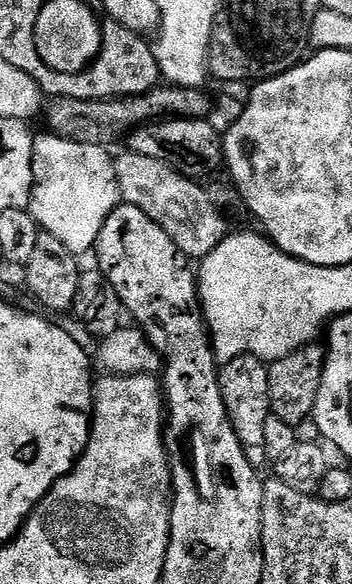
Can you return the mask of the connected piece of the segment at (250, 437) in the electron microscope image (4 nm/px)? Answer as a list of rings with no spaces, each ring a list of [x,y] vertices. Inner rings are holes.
[[[242,355],[218,368],[219,388],[223,394],[223,404],[227,407],[227,416],[231,418],[245,457],[256,469],[262,468],[262,463],[268,462],[265,453],[265,421],[272,418],[272,414],[267,369],[268,364],[264,360],[252,355]]]

